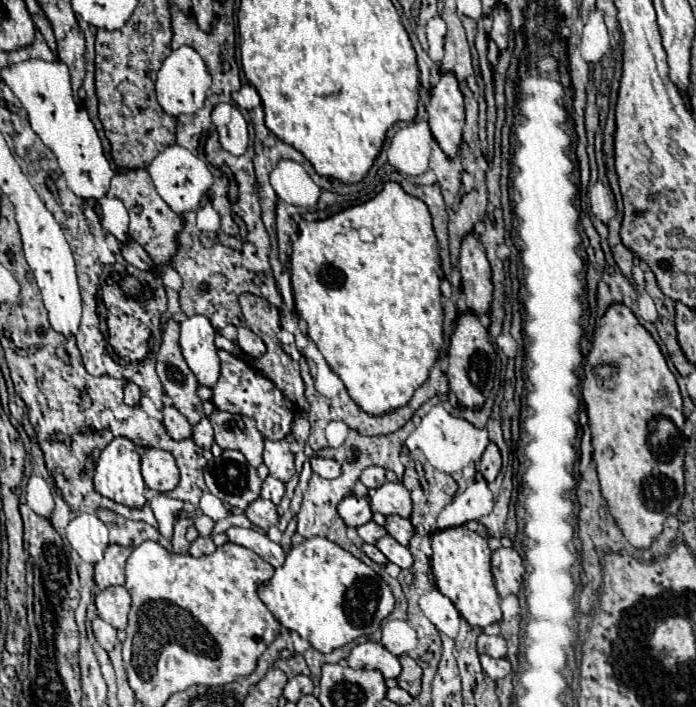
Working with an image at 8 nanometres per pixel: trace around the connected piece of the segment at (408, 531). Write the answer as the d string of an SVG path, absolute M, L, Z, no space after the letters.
M387 516L387 522L385 522L385 528L387 532L403 546L409 544L411 536L415 534L415 528L413 524L407 520L407 518L401 518L401 516Z

